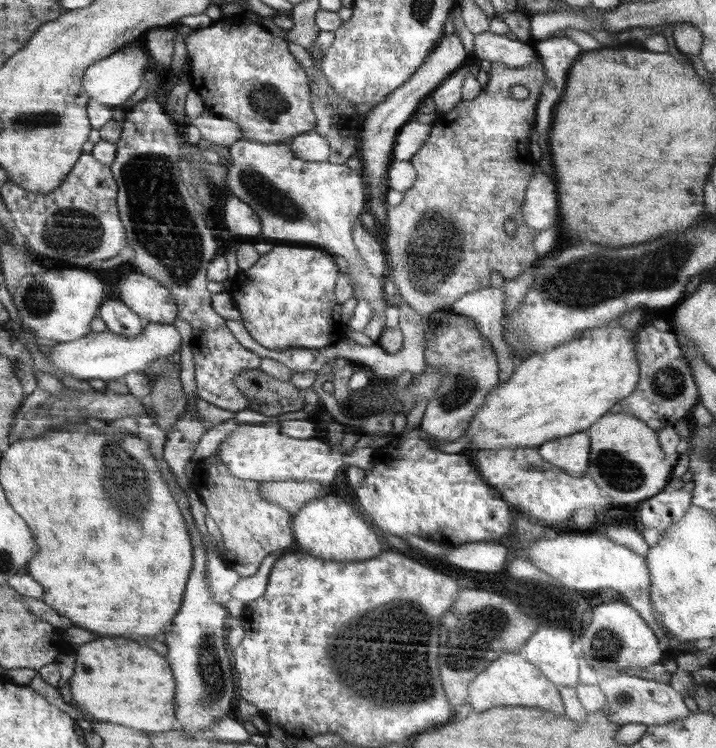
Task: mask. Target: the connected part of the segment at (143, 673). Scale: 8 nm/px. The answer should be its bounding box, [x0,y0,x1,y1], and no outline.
[70,638,183,732]

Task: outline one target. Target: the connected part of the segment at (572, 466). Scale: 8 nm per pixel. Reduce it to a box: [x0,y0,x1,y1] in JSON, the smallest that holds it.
[538,432,592,476]

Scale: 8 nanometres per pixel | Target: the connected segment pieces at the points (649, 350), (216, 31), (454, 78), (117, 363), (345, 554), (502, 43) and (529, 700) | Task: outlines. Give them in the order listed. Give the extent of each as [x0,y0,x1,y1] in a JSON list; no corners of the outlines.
[[613,322,700,432],[184,15,317,144],[430,61,470,114],[45,322,182,381],[293,494,382,562],[471,31,538,68],[469,652,565,715]]

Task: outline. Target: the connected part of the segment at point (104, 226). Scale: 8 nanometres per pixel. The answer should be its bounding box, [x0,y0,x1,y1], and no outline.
[1,152,129,270]

